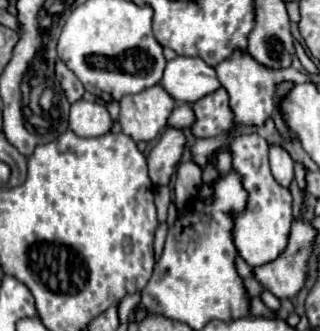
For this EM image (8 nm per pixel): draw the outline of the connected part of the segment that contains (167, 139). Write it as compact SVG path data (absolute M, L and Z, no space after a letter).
M164 130L158 144L148 154L148 176L154 186L166 186L174 166L178 164L184 148L184 136L180 130Z

